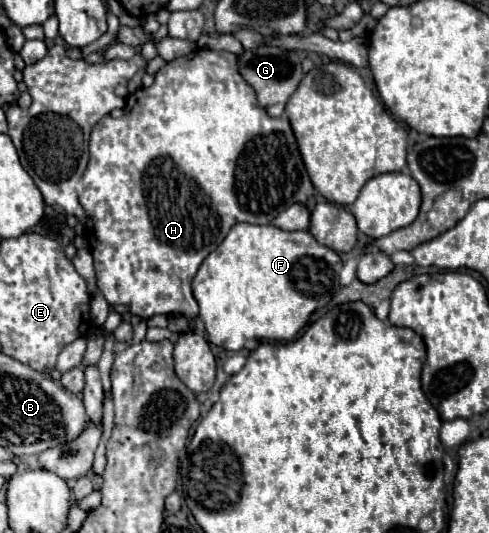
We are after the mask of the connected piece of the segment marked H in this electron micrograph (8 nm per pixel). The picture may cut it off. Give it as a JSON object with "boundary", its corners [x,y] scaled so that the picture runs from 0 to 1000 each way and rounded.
{"boundary":[[[409,92],[397,107],[364,107],[348,114],[335,129],[319,137],[319,152],[311,163],[290,163],[274,178],[258,186],[254,216],[245,223],[233,223],[217,216],[184,253],[184,306],[168,332],[168,340],[155,351],[164,385],[176,396],[176,448],[188,467],[192,482],[192,505],[196,505],[196,527],[200,542],[217,557],[217,565],[233,572],[258,572],[270,591],[282,591],[290,598],[307,598],[311,591],[376,591],[384,598],[405,595],[405,568],[393,553],[389,531],[409,501],[409,493],[458,452],[462,437],[483,418],[524,418],[524,422],[548,422],[560,415],[577,392],[601,385],[601,381],[626,381],[642,366],[642,351],[630,336],[626,313],[618,306],[618,291],[609,283],[593,227],[585,220],[552,220],[540,205],[524,197],[524,178],[515,163],[491,144],[483,133],[483,103],[454,96],[442,103],[442,96]]]}

